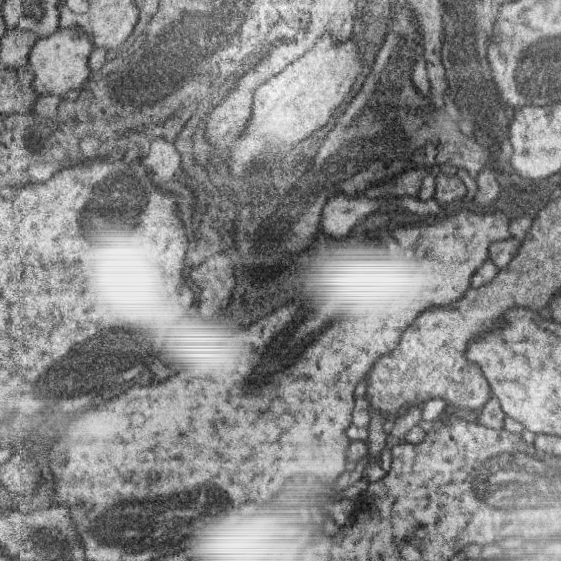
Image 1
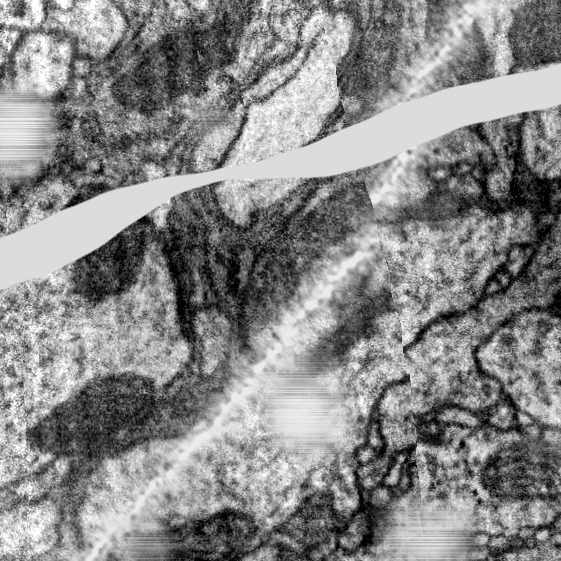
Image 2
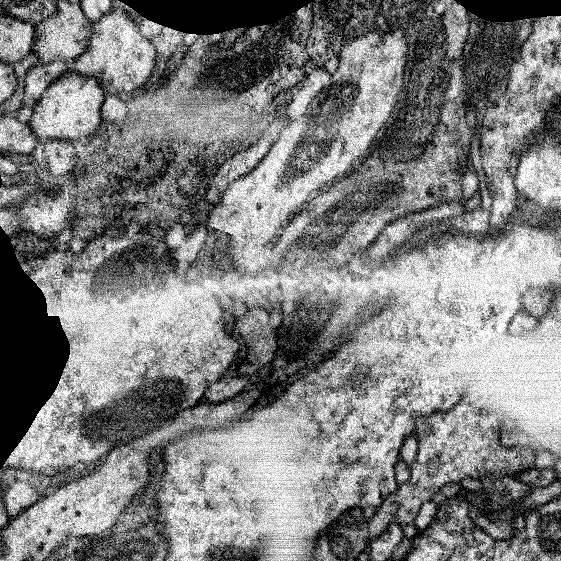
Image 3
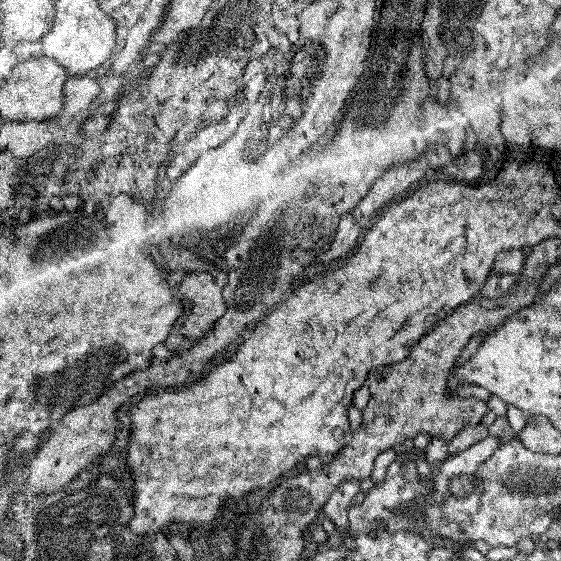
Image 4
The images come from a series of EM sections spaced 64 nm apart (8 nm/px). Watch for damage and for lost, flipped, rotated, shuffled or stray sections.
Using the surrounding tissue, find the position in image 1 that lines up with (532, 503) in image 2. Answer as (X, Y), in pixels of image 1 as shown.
(523, 514)

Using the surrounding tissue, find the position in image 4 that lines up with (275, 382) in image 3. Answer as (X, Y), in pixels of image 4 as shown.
(226, 338)

